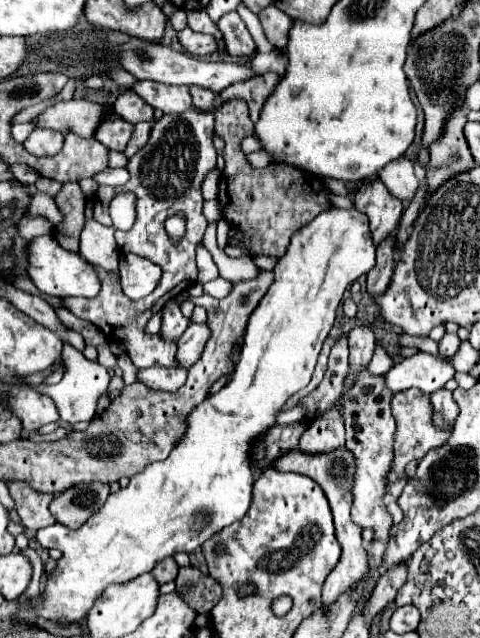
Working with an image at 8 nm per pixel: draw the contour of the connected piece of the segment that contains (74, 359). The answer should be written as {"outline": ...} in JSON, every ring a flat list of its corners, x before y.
{"outline":[[63,342,63,356,61,360,65,362,67,370,65,370,65,376,59,384,46,385,41,383,38,385,32,385,36,391,47,394,53,398,53,402,57,404,59,408,59,414,61,414,61,420,63,422,69,422,69,424,77,424,77,422,85,422,85,420,91,420,95,416,95,408,97,408,97,400,105,394,107,386,109,386,109,372,95,360,87,360,81,352,77,352,71,344]]}

